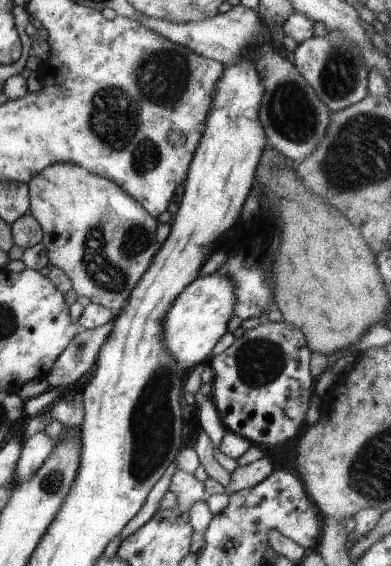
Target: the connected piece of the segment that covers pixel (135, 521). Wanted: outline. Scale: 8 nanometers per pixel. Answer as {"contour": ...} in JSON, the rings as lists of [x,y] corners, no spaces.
{"contour":[[[174,459],[174,461],[166,467],[164,473],[162,473],[162,477],[160,477],[160,479],[154,483],[154,487],[148,491],[148,495],[146,495],[142,507],[140,507],[136,512],[136,515],[120,529],[119,535],[122,535],[122,539],[144,525],[159,508],[158,503],[160,502],[160,499],[162,499],[164,493],[167,492],[170,479],[177,469],[175,463]]]}

